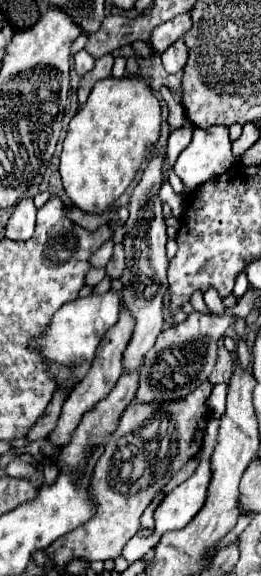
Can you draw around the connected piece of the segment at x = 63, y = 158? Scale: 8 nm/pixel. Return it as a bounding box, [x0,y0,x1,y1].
[60,76,162,214]

